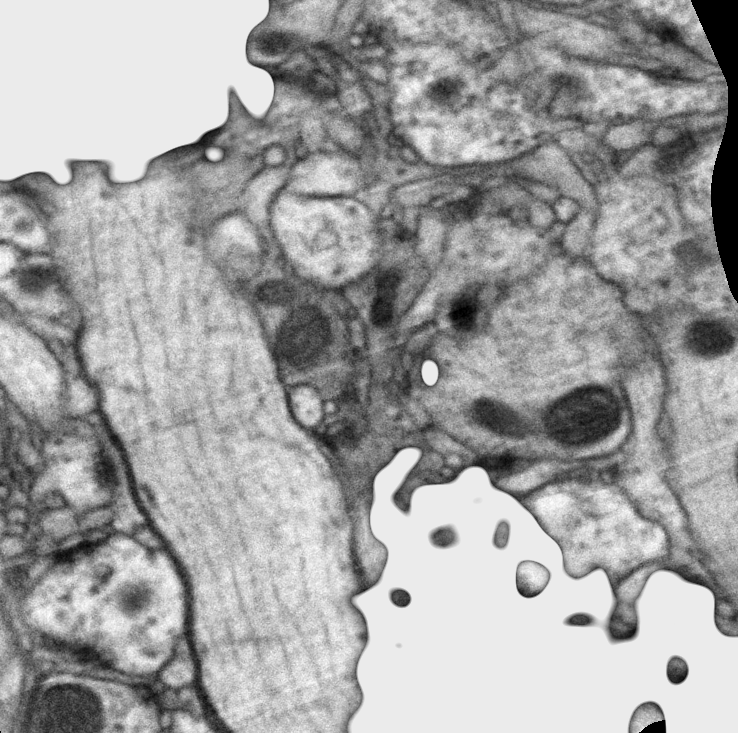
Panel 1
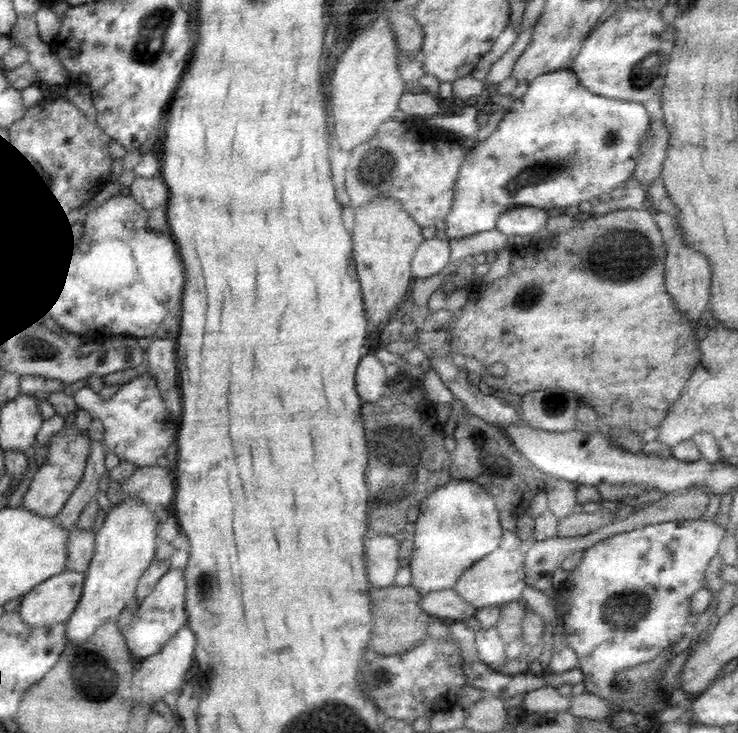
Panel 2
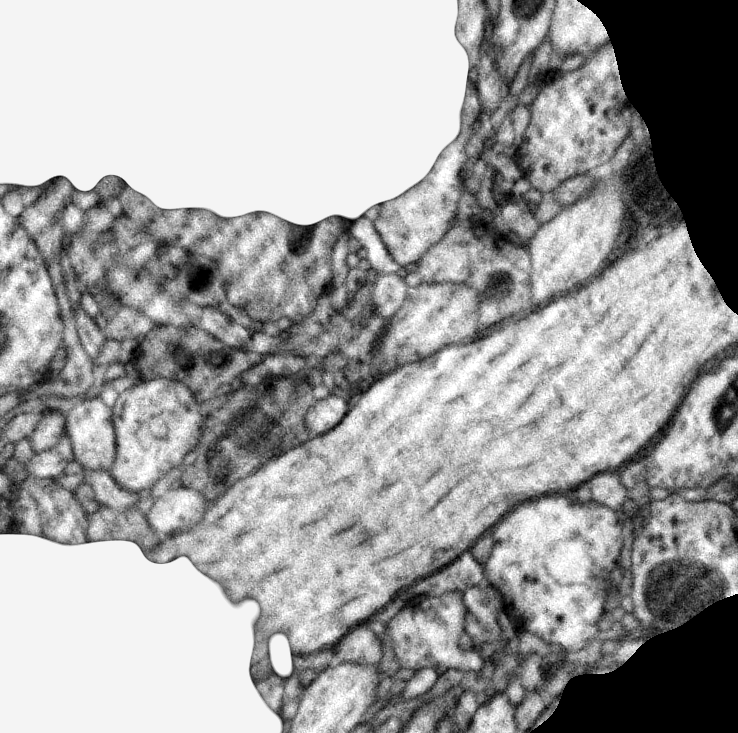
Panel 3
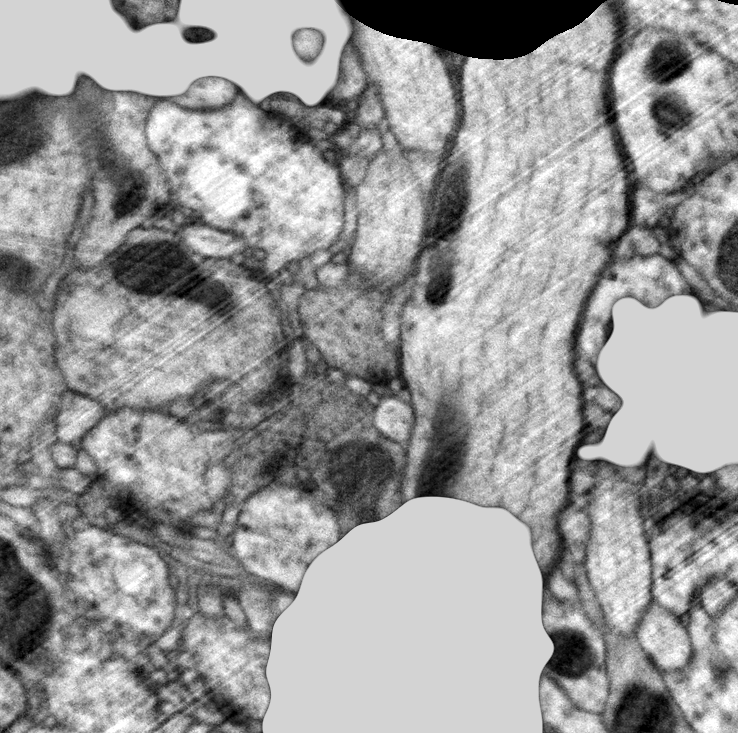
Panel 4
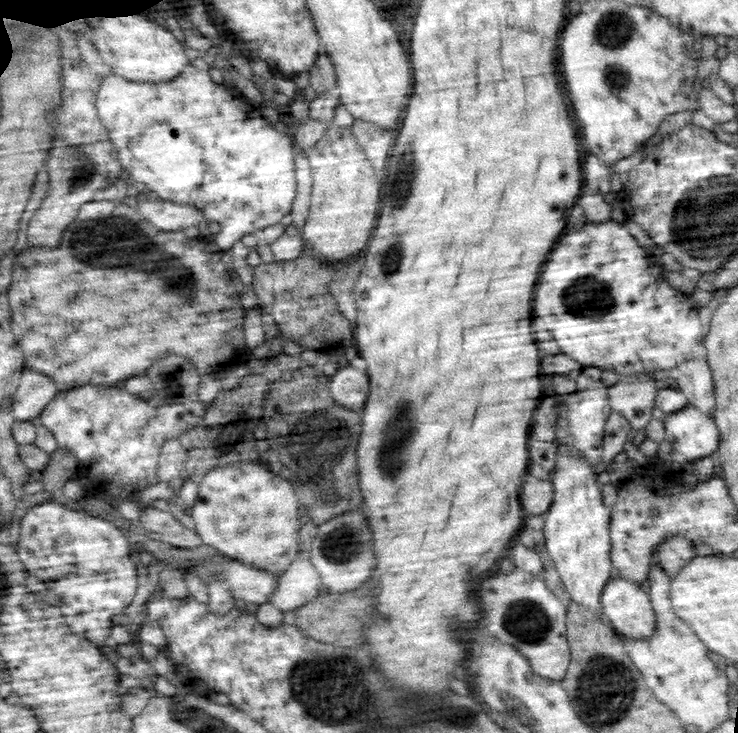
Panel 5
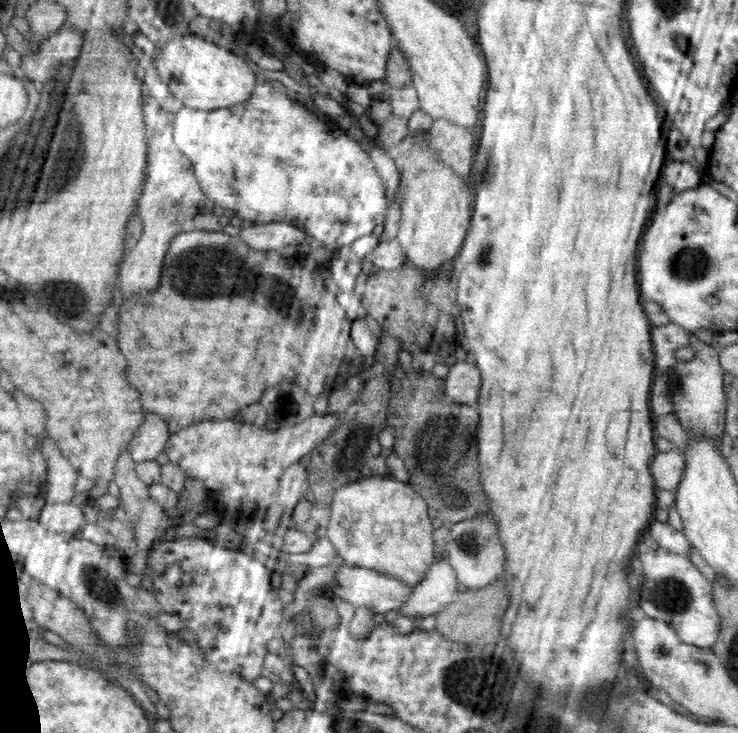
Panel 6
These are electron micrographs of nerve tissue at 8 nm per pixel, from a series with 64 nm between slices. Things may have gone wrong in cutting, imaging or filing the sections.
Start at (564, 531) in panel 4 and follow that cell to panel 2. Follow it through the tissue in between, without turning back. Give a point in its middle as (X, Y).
(157, 485)

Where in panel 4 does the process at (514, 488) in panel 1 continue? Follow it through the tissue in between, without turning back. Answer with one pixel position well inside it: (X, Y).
(209, 241)

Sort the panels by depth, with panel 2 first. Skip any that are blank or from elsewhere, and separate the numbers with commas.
2, 3, 1, 6, 5, 4

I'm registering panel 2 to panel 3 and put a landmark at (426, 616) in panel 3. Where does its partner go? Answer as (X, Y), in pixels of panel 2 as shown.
(147, 409)

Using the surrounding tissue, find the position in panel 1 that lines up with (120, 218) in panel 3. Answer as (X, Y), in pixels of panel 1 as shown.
(537, 241)

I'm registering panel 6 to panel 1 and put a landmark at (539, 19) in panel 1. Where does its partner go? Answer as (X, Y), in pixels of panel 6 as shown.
(106, 659)

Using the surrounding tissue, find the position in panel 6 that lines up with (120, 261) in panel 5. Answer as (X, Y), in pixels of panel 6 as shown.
(220, 289)

